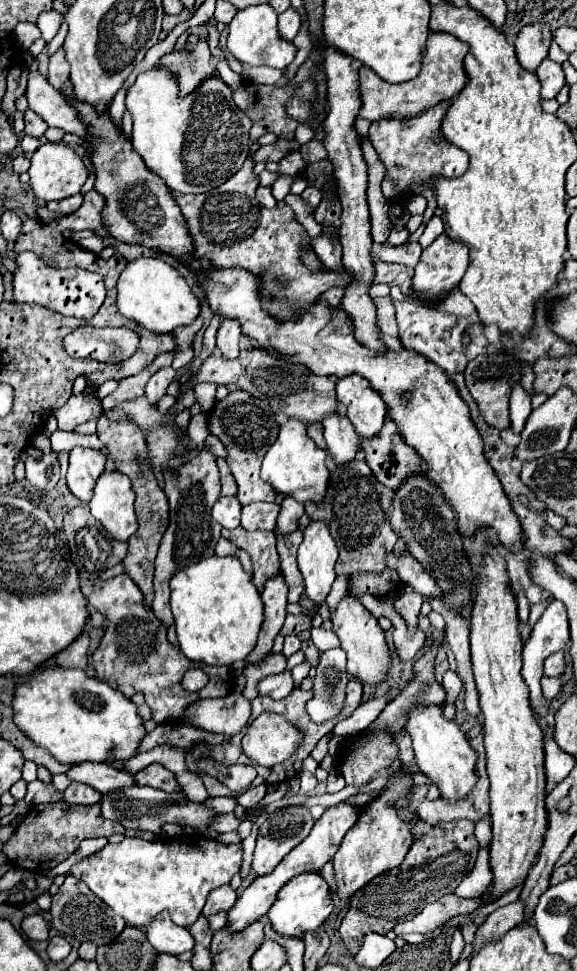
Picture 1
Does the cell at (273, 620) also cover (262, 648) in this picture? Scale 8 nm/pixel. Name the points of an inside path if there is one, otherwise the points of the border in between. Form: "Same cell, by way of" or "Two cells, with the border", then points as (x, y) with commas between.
Same cell, by way of (270, 634)

